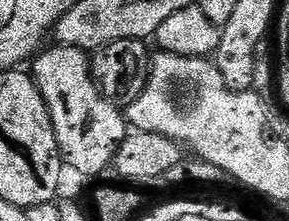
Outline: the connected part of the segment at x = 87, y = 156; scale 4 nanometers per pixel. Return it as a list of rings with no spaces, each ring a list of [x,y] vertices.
[[[61,45],[48,47],[37,52],[32,76],[52,117],[58,149],[63,160],[80,174],[98,175],[113,164],[114,154],[127,137],[128,120],[119,104],[102,95],[90,72],[91,56],[87,52]]]

